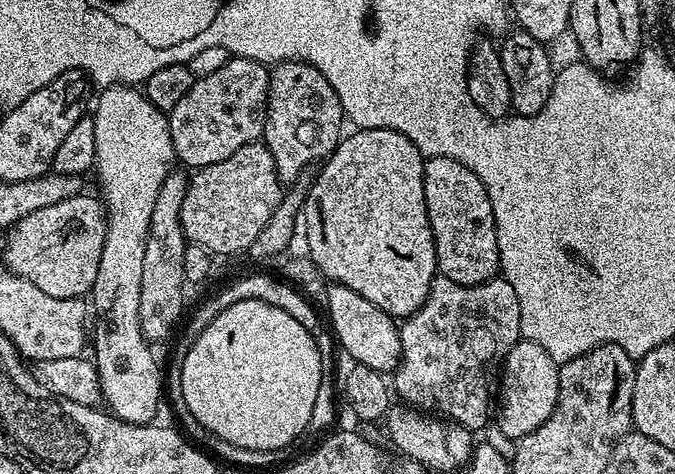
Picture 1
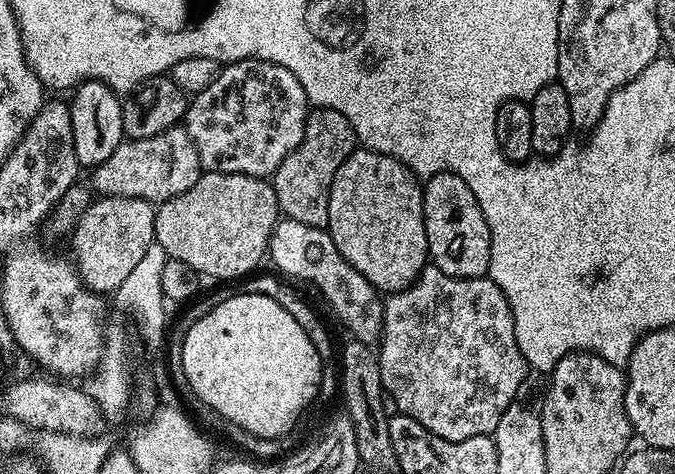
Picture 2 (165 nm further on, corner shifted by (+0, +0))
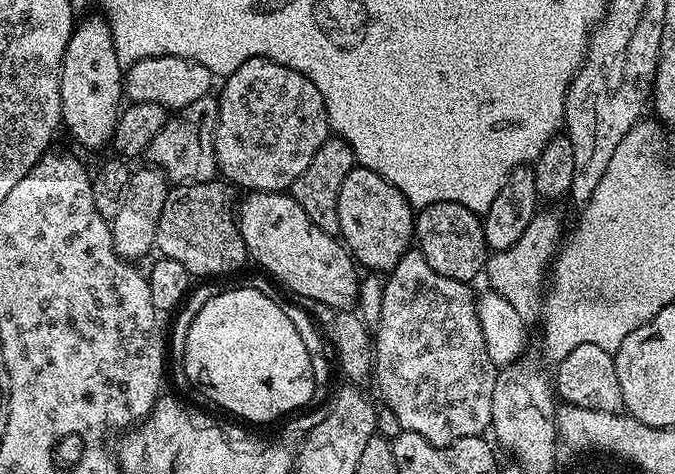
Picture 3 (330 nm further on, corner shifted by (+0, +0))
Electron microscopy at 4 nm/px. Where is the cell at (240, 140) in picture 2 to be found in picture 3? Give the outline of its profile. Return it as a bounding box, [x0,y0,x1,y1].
[214,58,330,192]

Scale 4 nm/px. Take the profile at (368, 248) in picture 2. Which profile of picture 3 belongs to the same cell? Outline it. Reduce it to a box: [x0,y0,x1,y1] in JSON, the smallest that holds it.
[338,167,414,274]

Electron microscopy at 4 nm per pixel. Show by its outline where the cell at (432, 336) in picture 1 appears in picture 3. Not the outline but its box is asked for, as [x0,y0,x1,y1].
[374,250,498,448]

